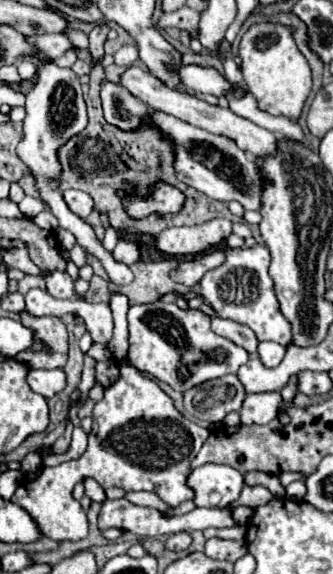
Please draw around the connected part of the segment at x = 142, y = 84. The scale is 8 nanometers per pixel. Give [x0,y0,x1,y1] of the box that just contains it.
[120,67,276,157]

